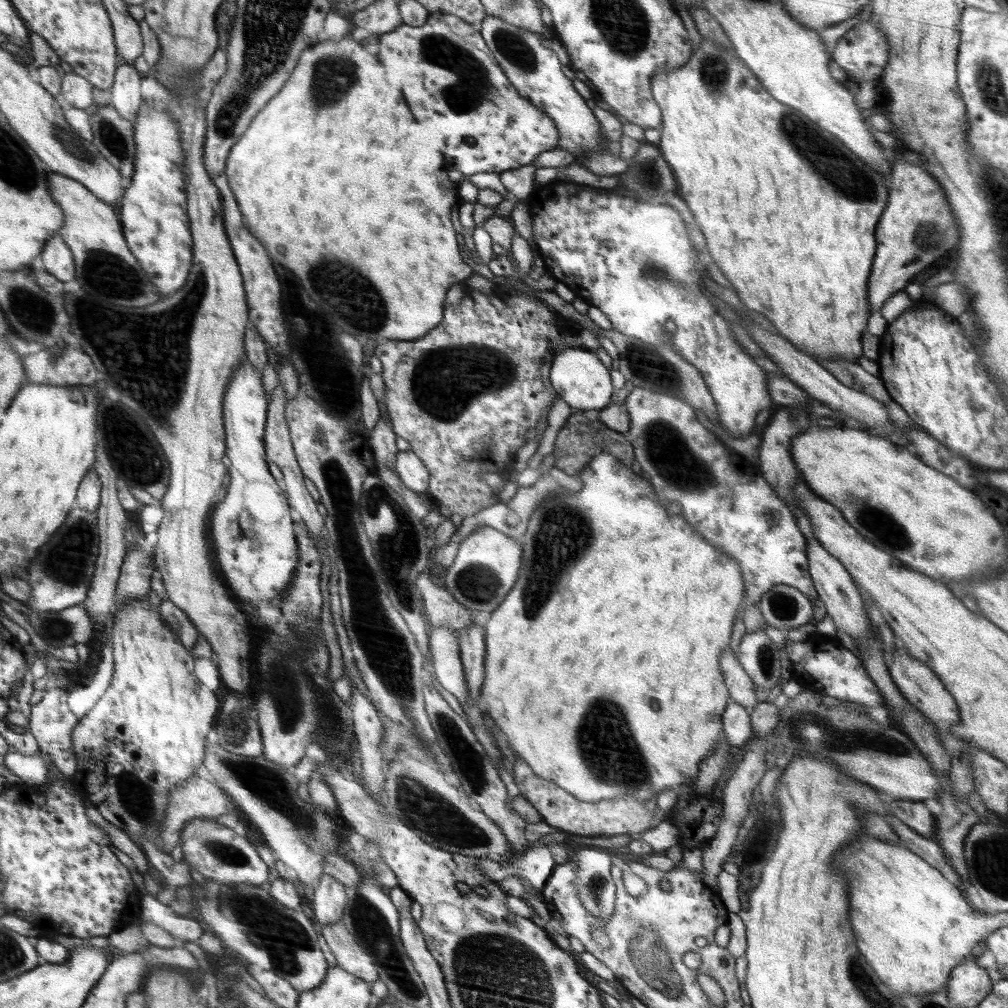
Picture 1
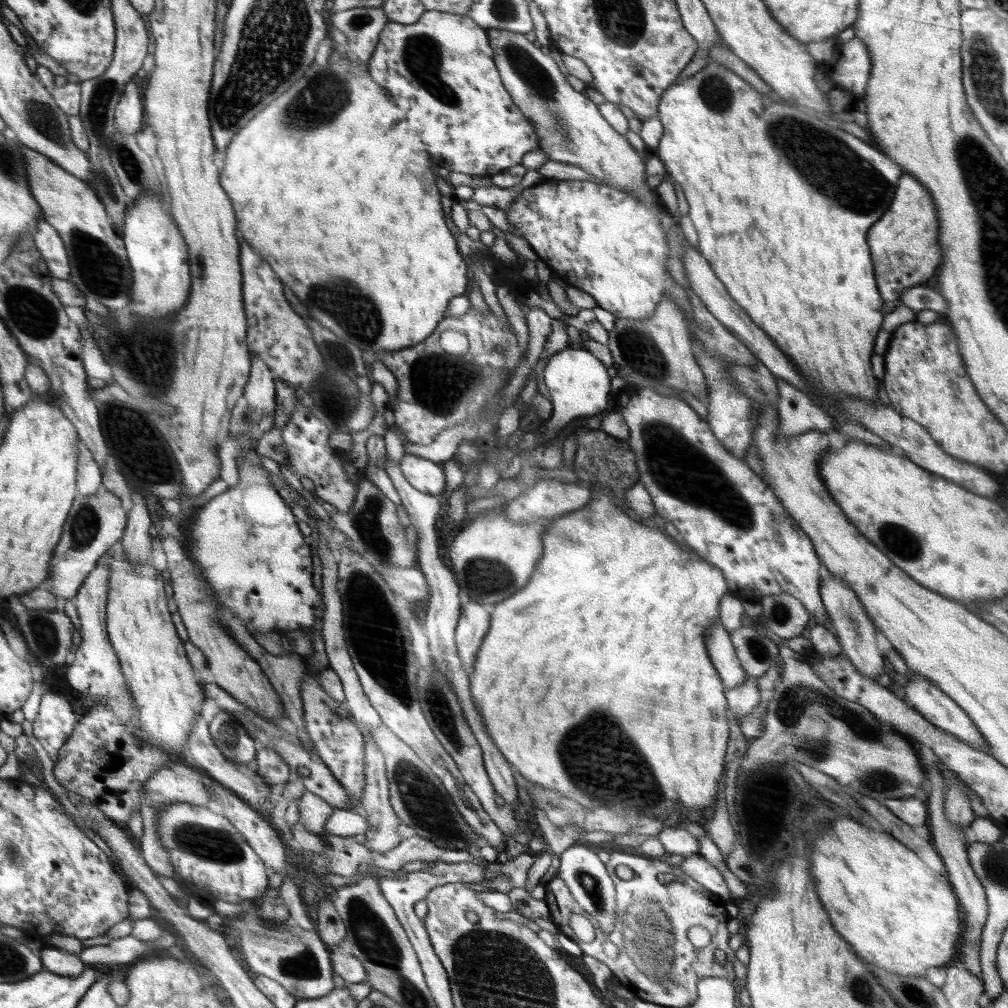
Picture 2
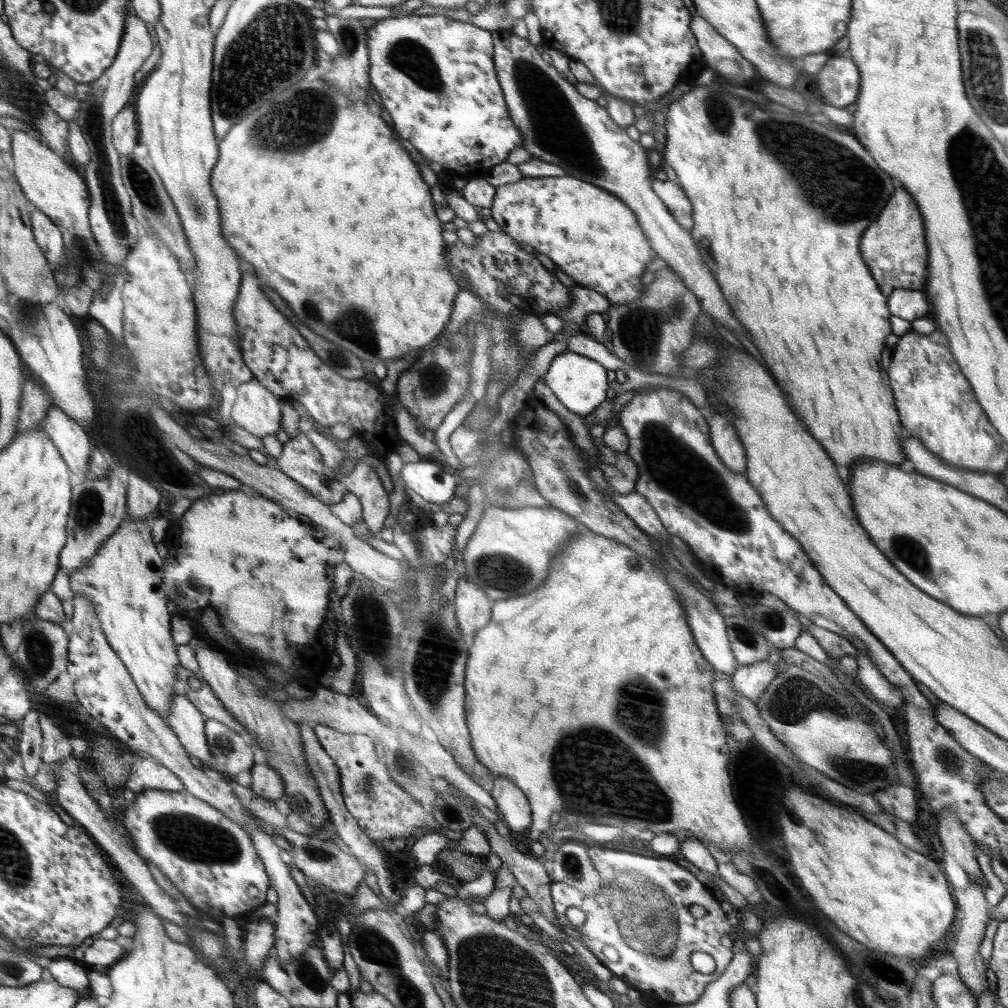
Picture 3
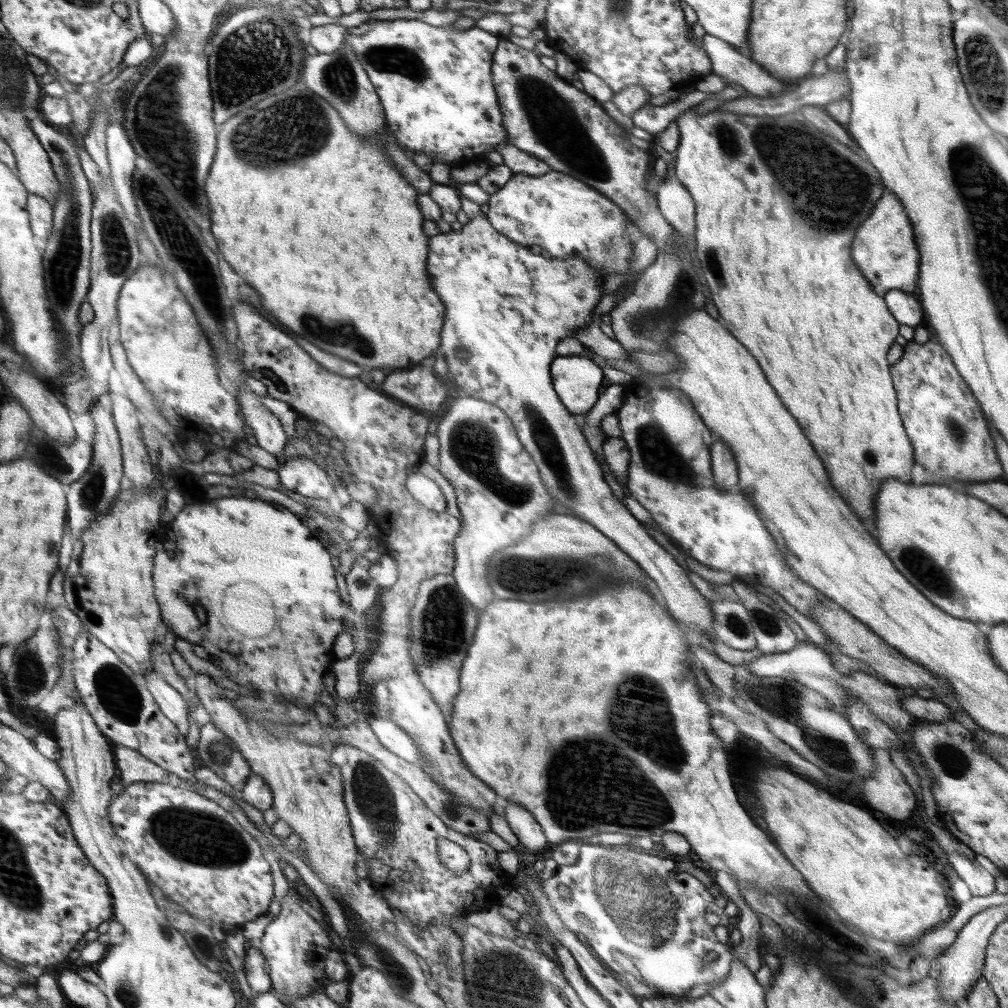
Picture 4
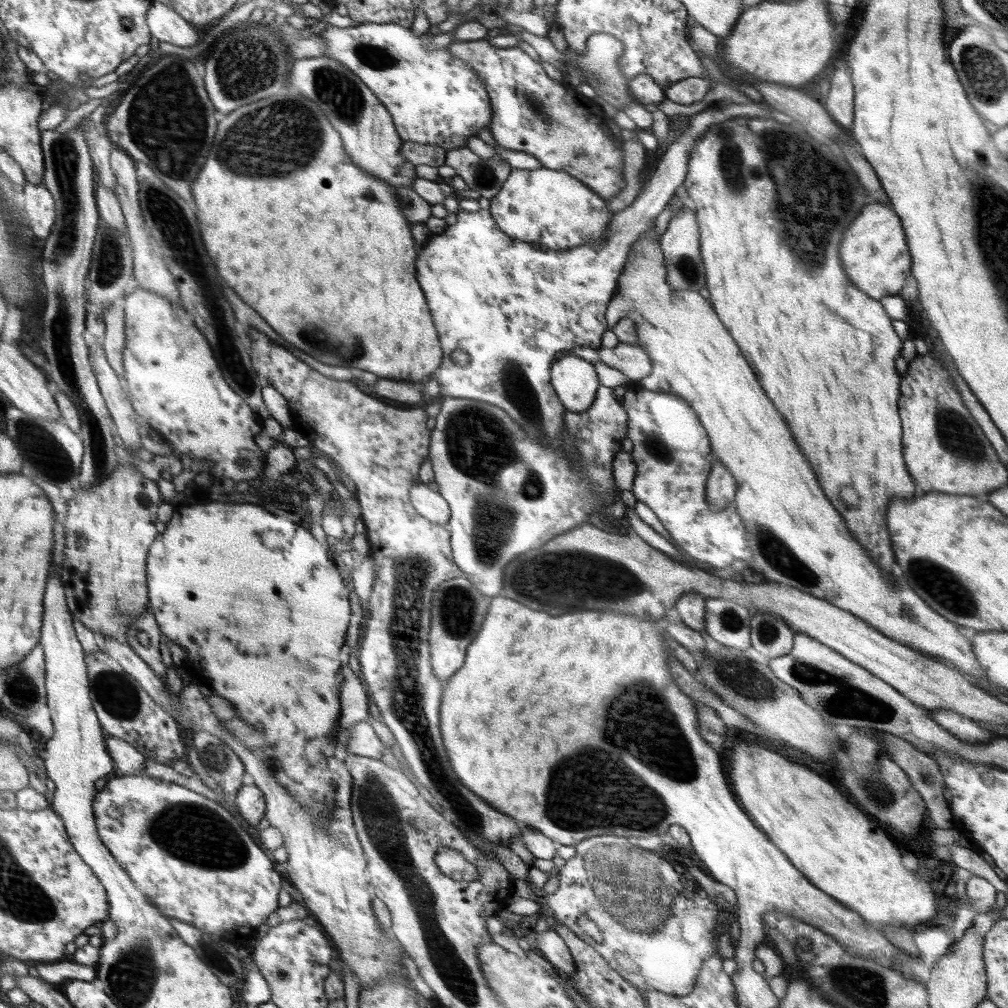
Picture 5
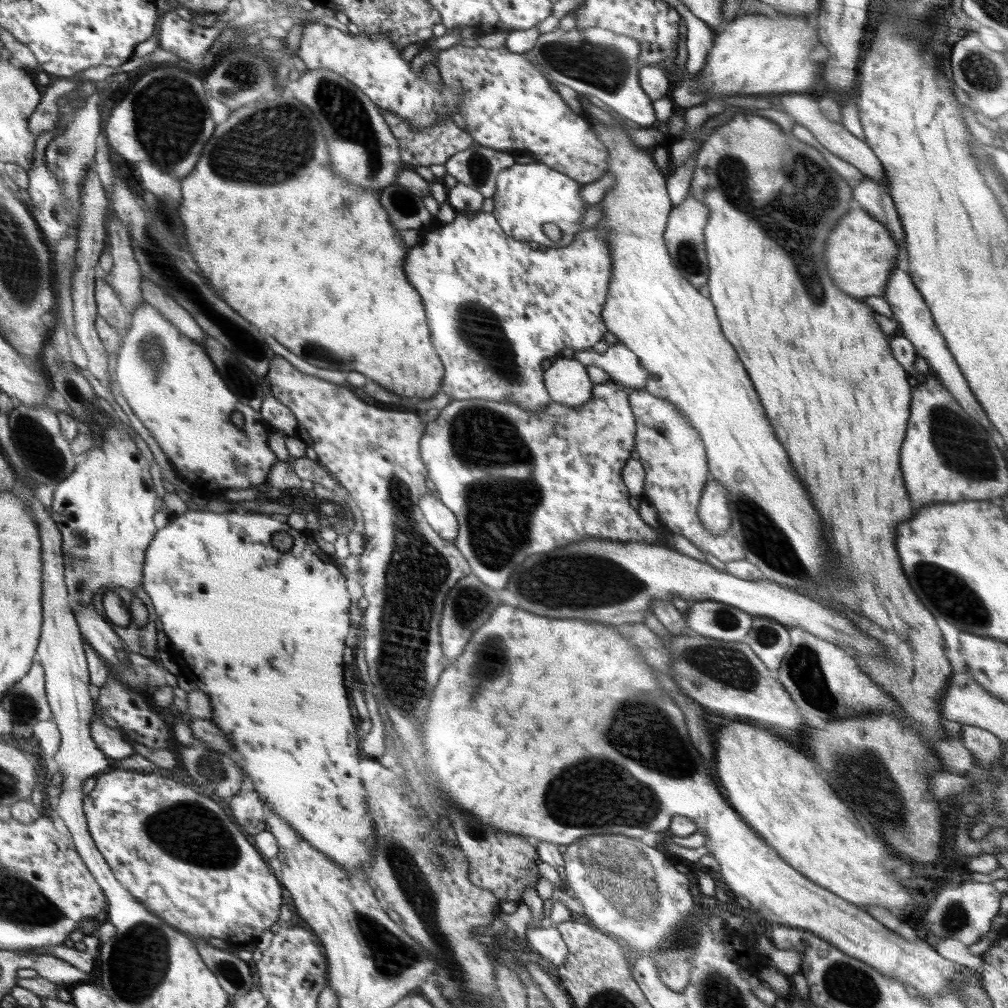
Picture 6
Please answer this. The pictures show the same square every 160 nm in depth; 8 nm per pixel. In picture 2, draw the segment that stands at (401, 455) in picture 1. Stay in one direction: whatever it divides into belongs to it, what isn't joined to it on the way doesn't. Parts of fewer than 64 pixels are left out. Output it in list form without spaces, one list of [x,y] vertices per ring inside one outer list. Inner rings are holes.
[[[407,454],[399,463],[399,468],[408,484],[420,493],[436,496],[445,488],[445,476],[440,463]]]

